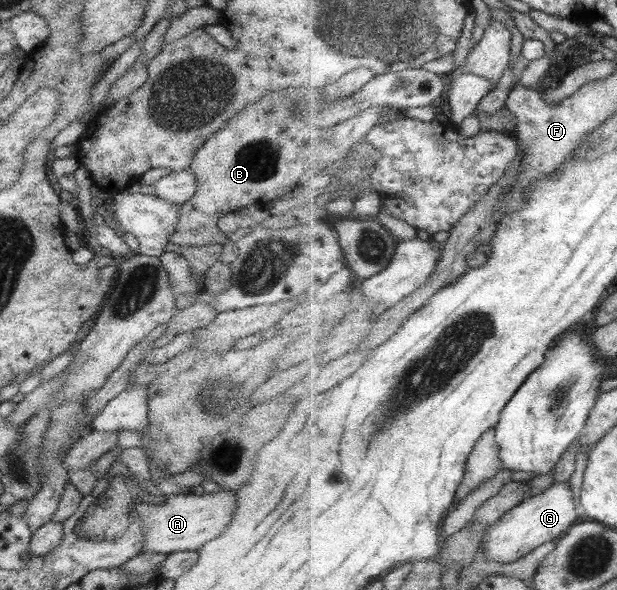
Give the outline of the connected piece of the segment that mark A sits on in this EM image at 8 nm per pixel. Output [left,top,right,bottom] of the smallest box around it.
[135,489,237,556]

